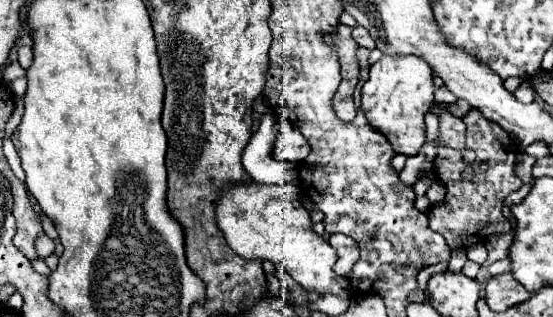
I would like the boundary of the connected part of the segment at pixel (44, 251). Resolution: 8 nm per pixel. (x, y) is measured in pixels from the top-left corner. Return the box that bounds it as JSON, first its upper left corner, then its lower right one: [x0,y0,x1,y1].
[36,235,54,259]

